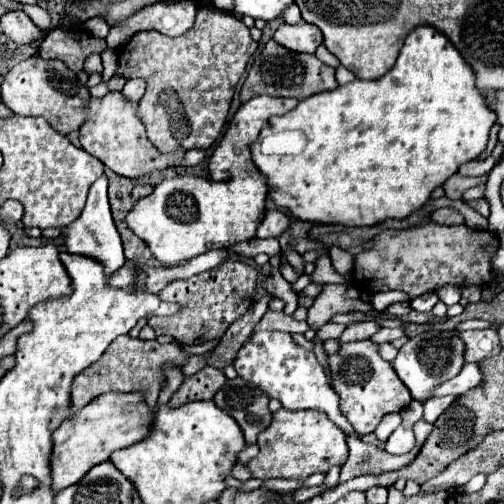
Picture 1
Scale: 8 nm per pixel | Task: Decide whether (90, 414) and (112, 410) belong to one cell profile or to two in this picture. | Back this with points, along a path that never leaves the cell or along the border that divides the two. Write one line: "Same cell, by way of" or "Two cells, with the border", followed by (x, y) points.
Same cell, by way of (101, 410)

